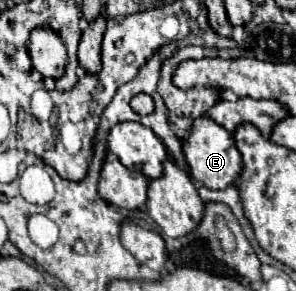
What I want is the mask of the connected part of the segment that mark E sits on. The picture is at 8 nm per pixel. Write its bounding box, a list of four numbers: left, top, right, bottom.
[182,116,242,190]

